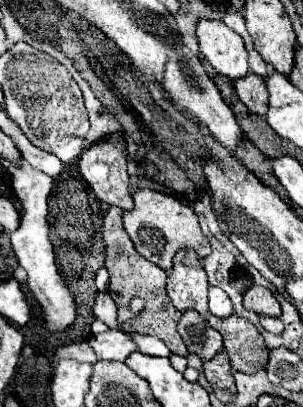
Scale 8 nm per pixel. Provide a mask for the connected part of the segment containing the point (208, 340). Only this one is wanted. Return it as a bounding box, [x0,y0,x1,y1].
[178,309,224,361]

